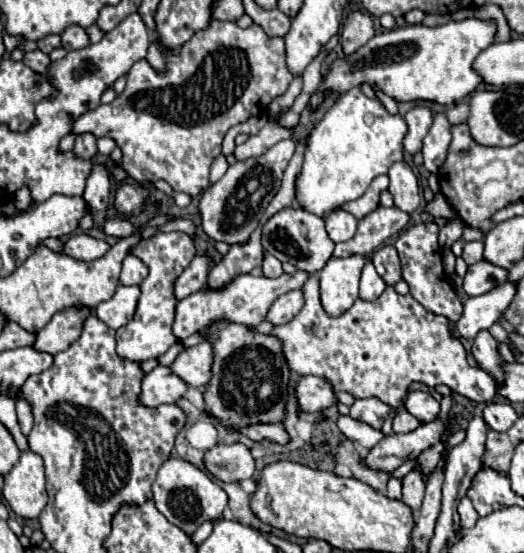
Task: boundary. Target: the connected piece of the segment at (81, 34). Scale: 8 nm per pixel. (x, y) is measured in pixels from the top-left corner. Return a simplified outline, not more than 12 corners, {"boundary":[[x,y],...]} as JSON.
{"boundary":[[69,25],[61,33],[65,51],[83,49],[89,37],[83,27]]}

